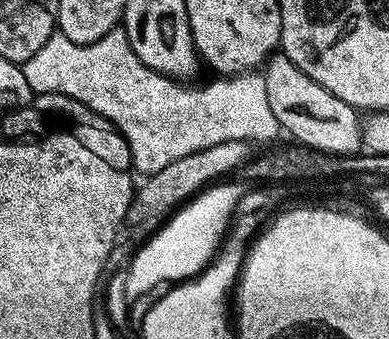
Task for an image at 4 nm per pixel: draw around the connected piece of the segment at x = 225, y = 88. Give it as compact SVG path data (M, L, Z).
M122 27L92 44L69 42L61 34L53 35L21 67L32 93L67 96L76 105L83 105L111 122L129 146L136 173L165 170L169 162L221 142L245 140L267 146L275 142L270 140L281 136L277 118L269 107L262 71L220 75L208 84L187 88L191 86L145 66L133 54L133 46L129 46Z

